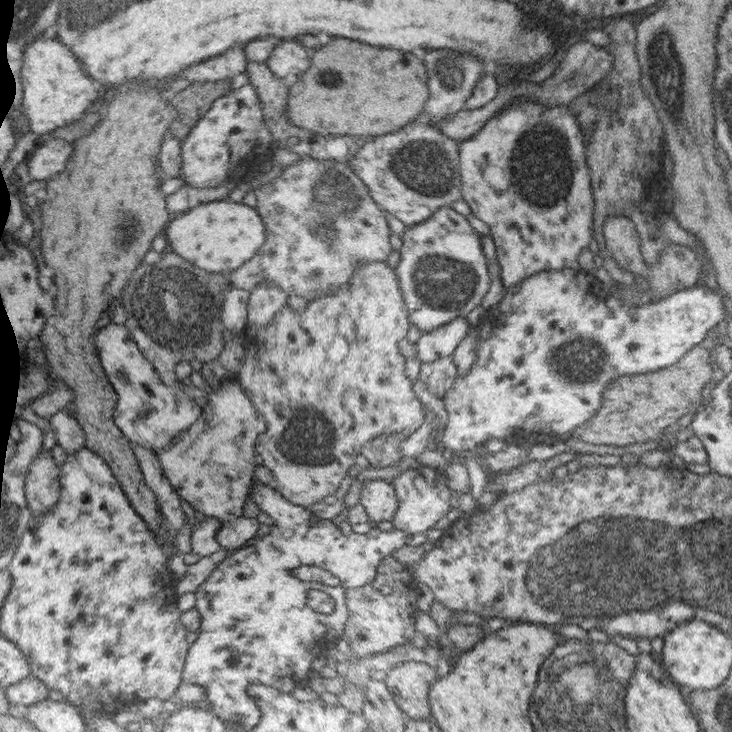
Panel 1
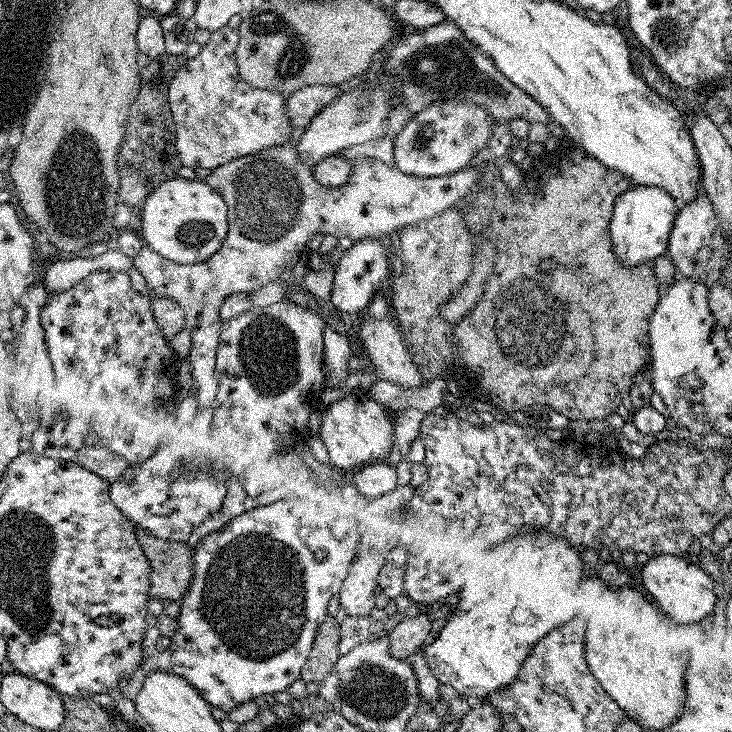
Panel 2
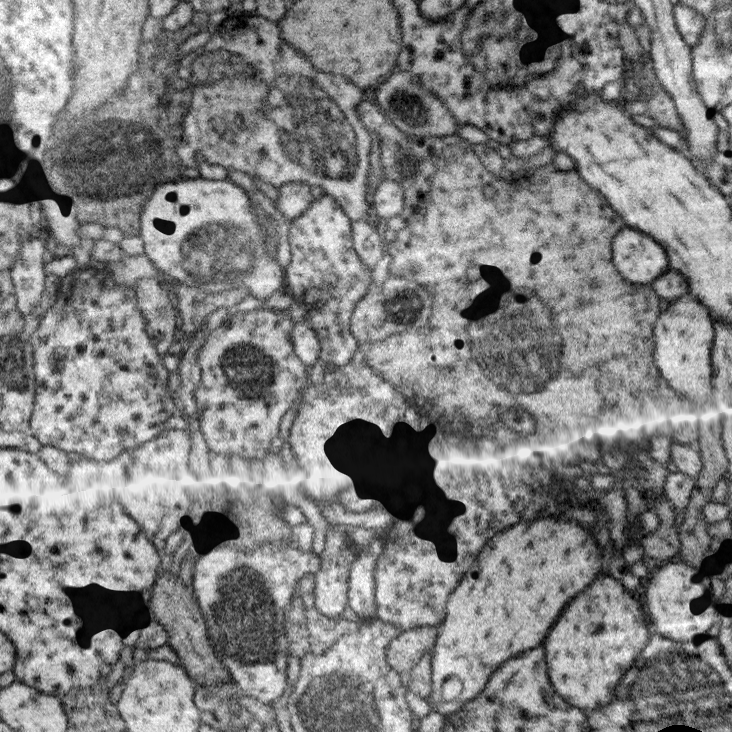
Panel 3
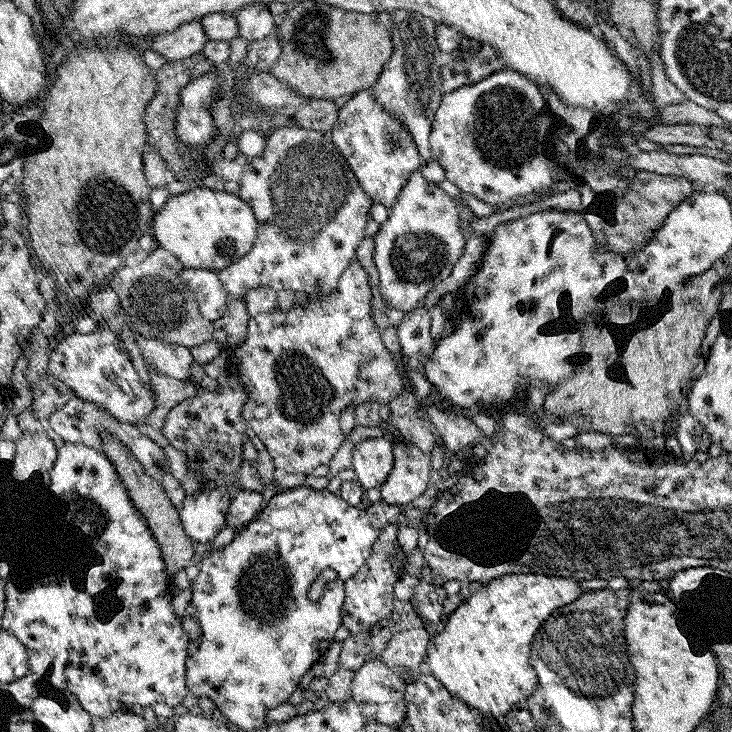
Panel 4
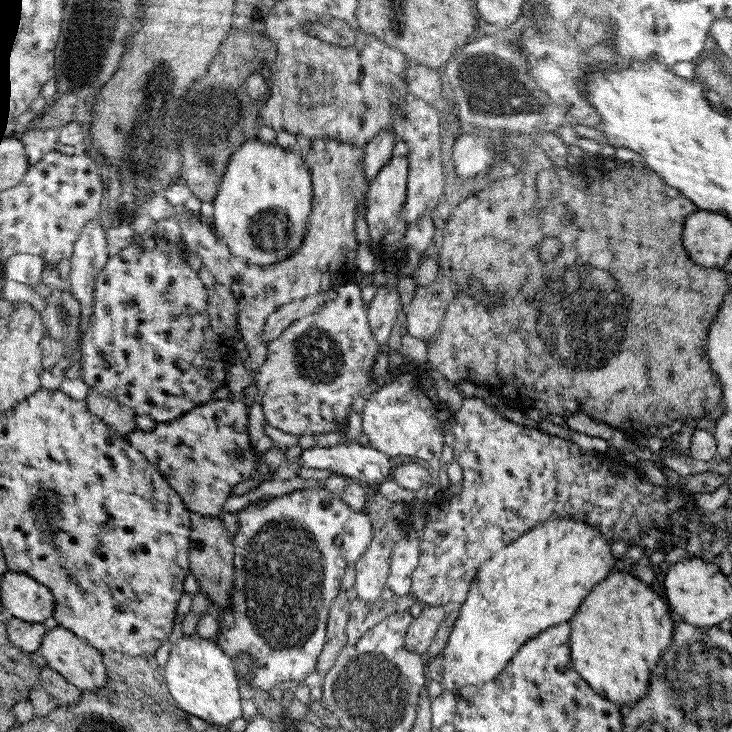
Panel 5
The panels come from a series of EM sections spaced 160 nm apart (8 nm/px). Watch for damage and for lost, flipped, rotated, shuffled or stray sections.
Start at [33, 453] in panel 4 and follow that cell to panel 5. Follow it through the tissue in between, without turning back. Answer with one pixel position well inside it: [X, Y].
[12, 370]

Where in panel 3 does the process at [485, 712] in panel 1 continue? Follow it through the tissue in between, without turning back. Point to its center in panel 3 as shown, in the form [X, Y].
[520, 583]

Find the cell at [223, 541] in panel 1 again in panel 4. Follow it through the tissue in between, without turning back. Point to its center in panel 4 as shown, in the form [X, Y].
[247, 504]

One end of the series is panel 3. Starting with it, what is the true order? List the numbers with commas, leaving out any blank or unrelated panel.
3, 5, 2, 4, 1

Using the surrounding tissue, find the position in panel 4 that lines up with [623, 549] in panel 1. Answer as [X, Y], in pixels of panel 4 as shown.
[616, 523]

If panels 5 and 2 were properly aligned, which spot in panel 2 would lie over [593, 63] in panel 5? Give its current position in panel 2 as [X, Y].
[528, 33]

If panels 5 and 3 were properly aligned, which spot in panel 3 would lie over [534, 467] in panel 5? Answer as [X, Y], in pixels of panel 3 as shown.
[495, 479]

